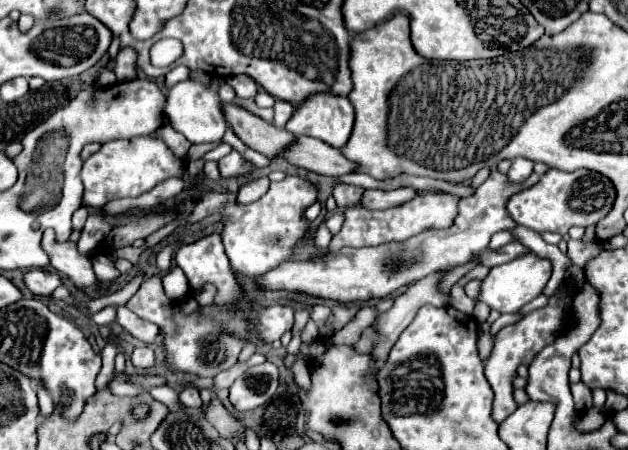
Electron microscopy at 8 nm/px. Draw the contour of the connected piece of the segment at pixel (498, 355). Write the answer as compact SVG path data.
M564 283L560 287L560 291L556 295L552 295L548 299L548 305L544 305L542 309L536 309L528 315L524 315L518 323L514 325L508 325L504 329L500 329L496 335L494 335L494 349L492 349L492 355L490 359L486 361L486 379L494 391L494 409L492 409L492 417L502 423L512 411L516 411L518 403L514 401L514 385L512 381L516 379L516 369L520 365L530 365L532 359L546 347L546 345L552 345L558 335L564 331L564 325L566 325L566 307L562 305L566 297L572 297L574 295L574 289L570 287L570 283Z

